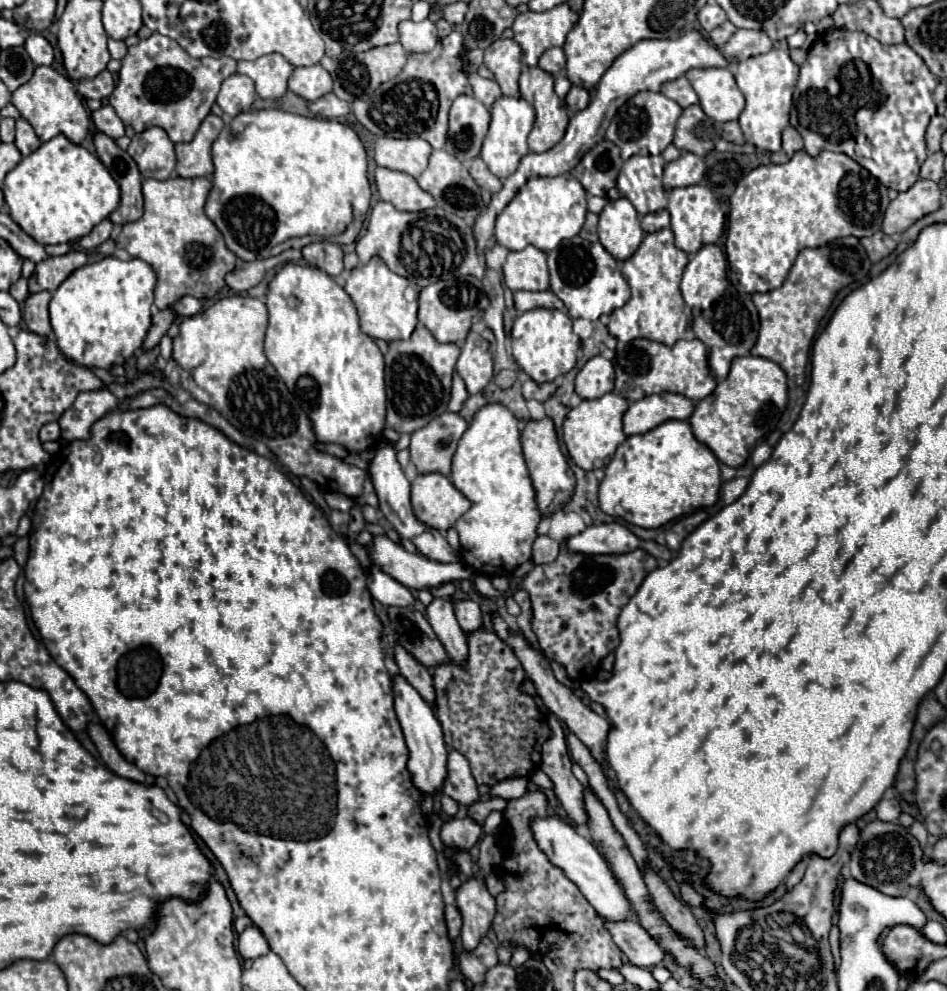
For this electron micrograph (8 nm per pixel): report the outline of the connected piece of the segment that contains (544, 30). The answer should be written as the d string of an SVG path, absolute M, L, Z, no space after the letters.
M568 3L550 11L520 13L512 25L514 41L522 47L522 61L528 67L536 67L540 55L550 47L562 47L568 31L578 21L578 13Z

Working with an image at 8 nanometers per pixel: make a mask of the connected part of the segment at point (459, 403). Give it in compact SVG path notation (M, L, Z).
M454 375L452 399L450 399L450 403L448 403L448 411L460 413L462 407L464 407L464 403L466 403L466 399L468 399L468 391L466 391L466 387L464 387L464 381L462 381L458 375Z

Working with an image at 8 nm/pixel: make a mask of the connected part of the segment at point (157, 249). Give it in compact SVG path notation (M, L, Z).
M194 177L194 179L146 179L142 183L142 193L144 193L144 215L138 221L126 223L116 239L116 247L124 249L130 253L134 259L146 261L154 273L156 273L156 289L154 289L154 303L158 309L166 309L184 295L192 295L204 303L210 303L222 289L224 289L224 277L228 271L232 271L236 263L236 255L226 249L224 237L218 231L218 227L206 217L204 213L204 203L208 197L212 183L204 177Z

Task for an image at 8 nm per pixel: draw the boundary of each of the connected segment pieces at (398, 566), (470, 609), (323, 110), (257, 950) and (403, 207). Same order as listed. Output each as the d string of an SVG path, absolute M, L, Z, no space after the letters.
M376 535L372 539L372 547L370 547L370 555L372 555L372 561L384 571L388 573L390 577L394 577L398 583L402 583L404 587L408 589L432 589L432 587L440 587L444 583L450 583L450 581L458 581L458 579L472 579L474 573L472 569L468 569L464 563L436 563L432 559L426 559L422 555L416 555L416 553L408 553L402 545L394 543L392 539L388 539L386 535Z
M456 599L454 613L456 613L456 619L464 631L474 631L482 625L480 607L470 599Z
M328 93L324 97L320 97L318 101L310 103L310 111L314 115L326 117L326 119L336 119L336 117L344 117L350 113L350 105L344 103L342 99L338 99L334 93Z
M252 925L238 935L238 953L242 955L242 959L256 959L260 955L266 955L268 951L270 947L258 927Z
M378 167L374 171L374 179L376 179L380 199L392 203L398 211L426 211L436 207L432 195L422 191L416 179L406 173Z

